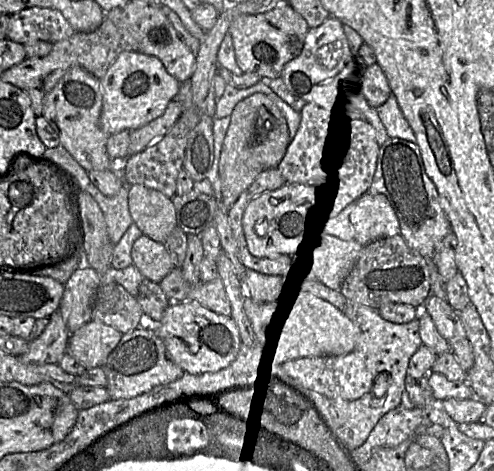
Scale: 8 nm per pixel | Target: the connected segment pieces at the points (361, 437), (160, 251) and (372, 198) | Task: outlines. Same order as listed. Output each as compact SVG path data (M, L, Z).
M348 299L343 313L358 327L358 338L352 352L357 352L372 372L373 384L356 400L328 398L313 391L303 393L312 402L334 437L345 450L351 452L367 440L377 422L387 412L401 404L409 361L422 345L419 319L425 313L425 307L416 307L417 318L403 324L389 322L379 315L378 310Z
M142 234L131 249L132 261L144 278L159 283L172 269L173 263L164 245Z
M364 194L350 215L350 222L359 244L400 235L400 225L389 200L382 194Z

